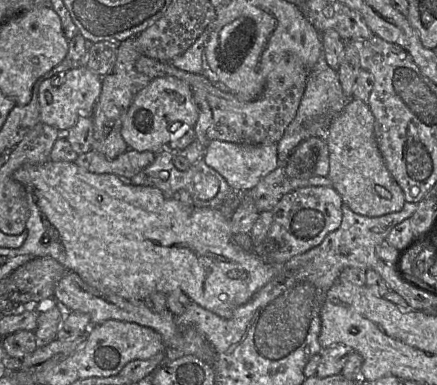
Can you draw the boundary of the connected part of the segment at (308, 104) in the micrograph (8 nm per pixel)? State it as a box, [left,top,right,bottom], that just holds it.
[277,53,348,163]

